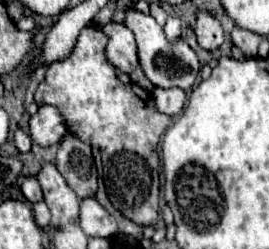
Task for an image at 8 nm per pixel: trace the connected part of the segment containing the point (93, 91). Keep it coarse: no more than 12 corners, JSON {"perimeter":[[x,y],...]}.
{"perimeter":[[84,27],[34,97],[100,149],[106,193],[156,225],[156,147],[172,117]]}

